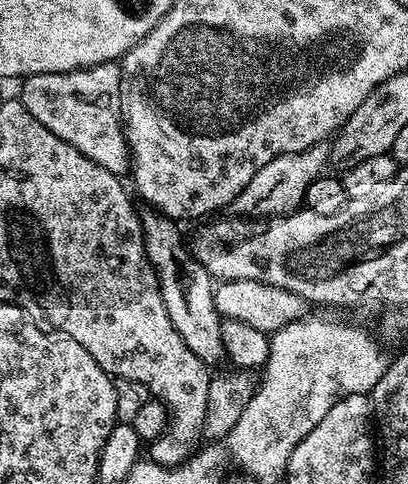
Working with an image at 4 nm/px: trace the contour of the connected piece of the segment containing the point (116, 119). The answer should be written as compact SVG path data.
M117 63L97 64L91 68L81 68L71 72L57 72L56 74L36 74L27 76L21 81L22 104L40 122L40 126L48 126L56 138L76 146L84 158L92 158L104 170L108 170L114 176L125 177L131 171L132 161L130 147L126 144L126 129L124 127L124 77L121 67Z

